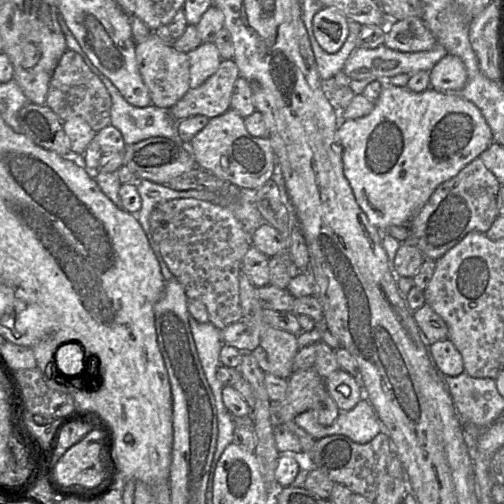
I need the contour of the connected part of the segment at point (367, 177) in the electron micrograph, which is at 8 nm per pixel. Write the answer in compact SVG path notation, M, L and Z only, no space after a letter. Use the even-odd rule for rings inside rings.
M382 83L381 94L372 112L346 120L337 129L335 141L341 147L343 173L357 204L369 222L381 231L391 226L407 225L440 184L455 177L494 142L480 109L459 93L440 92L431 87L416 93L389 83Z

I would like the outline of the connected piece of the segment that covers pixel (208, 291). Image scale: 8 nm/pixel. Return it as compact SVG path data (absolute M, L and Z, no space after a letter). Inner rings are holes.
M194 198L160 203L150 214L150 230L160 253L174 278L183 286L187 299L198 300L206 307L211 322L222 331L242 319L239 298L241 263L251 244L251 237L227 208Z

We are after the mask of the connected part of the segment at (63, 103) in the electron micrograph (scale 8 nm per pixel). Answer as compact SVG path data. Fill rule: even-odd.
M69 49L65 51L54 70L45 105L48 106L61 121L72 117L83 118L95 133L110 125L112 101L105 85L98 76L88 68L82 57Z

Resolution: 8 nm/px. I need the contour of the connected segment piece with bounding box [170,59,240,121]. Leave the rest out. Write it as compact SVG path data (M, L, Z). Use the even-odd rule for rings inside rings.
M233 59L222 60L212 76L199 87L190 88L184 97L170 108L171 116L180 121L196 115L211 119L226 113L231 109L231 97L239 75Z

